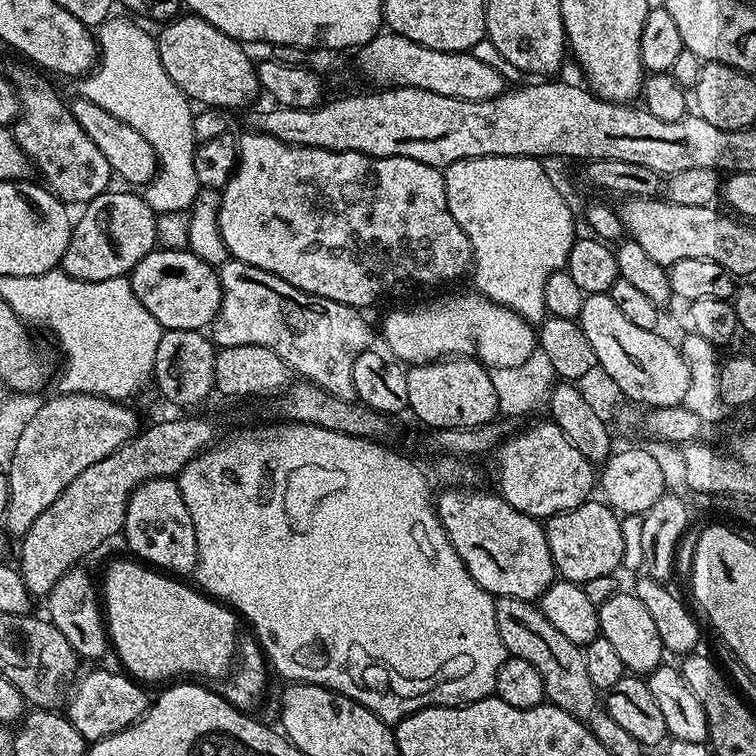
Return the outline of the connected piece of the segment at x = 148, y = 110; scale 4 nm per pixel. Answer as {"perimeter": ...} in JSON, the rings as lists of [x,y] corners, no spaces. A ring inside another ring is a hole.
{"perimeter":[[[113,14],[99,25],[98,63],[79,81],[79,95],[94,102],[94,106],[102,106],[106,114],[126,122],[126,126],[134,126],[154,146],[158,171],[143,189],[144,201],[158,214],[187,213],[201,190],[198,174],[194,174],[194,108],[184,91],[166,74],[157,37],[143,26],[124,14]]]}

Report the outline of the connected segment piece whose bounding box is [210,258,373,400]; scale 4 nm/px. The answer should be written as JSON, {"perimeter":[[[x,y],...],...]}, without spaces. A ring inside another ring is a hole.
{"perimeter":[[[229,258],[219,265],[220,277],[220,309],[216,319],[210,325],[210,336],[217,349],[234,346],[266,346],[266,350],[274,350],[278,358],[287,362],[293,373],[303,379],[311,380],[319,388],[326,389],[343,400],[356,400],[354,390],[354,362],[358,354],[369,351],[372,344],[372,328],[364,321],[365,313],[349,304],[334,302],[330,298],[311,296],[308,292],[290,286],[282,278],[262,270],[258,266],[250,266],[241,260]]]}

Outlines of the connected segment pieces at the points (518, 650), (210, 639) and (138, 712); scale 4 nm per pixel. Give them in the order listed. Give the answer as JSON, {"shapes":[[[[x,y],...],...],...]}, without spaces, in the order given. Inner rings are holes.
{"shapes":[[[[497,596],[495,602],[494,618],[498,626],[498,638],[502,638],[508,655],[526,658],[526,662],[530,662],[530,666],[534,666],[534,670],[542,674],[547,703],[566,710],[566,714],[587,721],[598,708],[598,689],[594,682],[590,682],[590,673],[586,671],[583,647],[564,637],[533,601]]],[[[132,558],[127,559],[110,565],[108,573],[104,576],[104,584],[102,580],[102,604],[106,609],[106,631],[110,637],[111,647],[114,652],[116,648],[121,662],[125,664],[123,667],[140,682],[227,676],[236,658],[237,613],[223,603],[209,598],[203,591],[179,584],[176,581],[179,579],[163,571],[145,566]]],[[[96,668],[88,672],[76,684],[76,689],[67,697],[68,721],[75,726],[78,734],[86,742],[95,742],[110,734],[118,734],[129,728],[131,724],[141,720],[148,711],[150,695],[143,683],[137,682],[131,675],[120,672],[107,672],[104,668]]]]}

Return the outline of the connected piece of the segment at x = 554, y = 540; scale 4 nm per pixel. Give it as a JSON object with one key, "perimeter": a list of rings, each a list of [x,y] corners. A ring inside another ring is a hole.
{"perimeter":[[[590,498],[574,510],[547,517],[544,533],[561,580],[569,580],[582,586],[590,582],[590,578],[613,575],[617,571],[615,568],[625,563],[621,517],[607,503],[597,500]]]}

